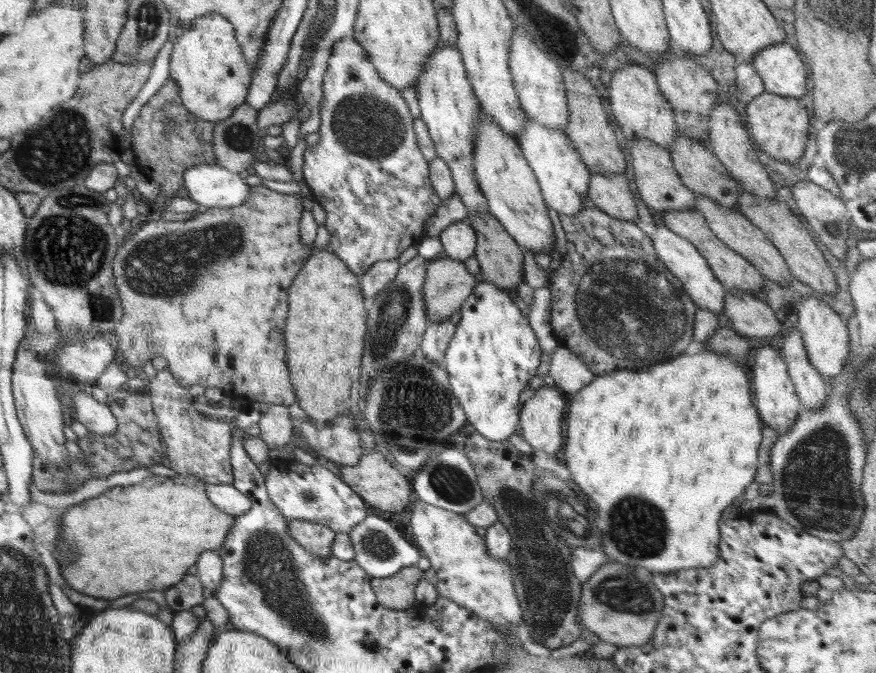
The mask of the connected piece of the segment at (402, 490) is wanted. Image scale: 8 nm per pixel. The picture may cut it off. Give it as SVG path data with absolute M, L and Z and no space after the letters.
M380 451L365 452L355 466L338 466L340 478L375 509L398 513L412 505L410 502L411 486L408 486L408 482L404 478L404 471L400 471L392 465Z

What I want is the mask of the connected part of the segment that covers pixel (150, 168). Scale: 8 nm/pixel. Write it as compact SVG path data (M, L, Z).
M170 76L140 110L133 123L130 149L134 153L135 166L139 171L160 184L158 199L151 204L153 215L183 188L183 176L188 168L216 162L213 153L215 125L200 119L183 106L178 86Z

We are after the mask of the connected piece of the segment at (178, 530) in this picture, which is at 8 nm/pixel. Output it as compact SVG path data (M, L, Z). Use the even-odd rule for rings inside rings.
M193 474L148 477L138 484L114 487L100 496L61 511L60 543L70 551L82 552L78 564L60 566L66 584L95 599L113 600L133 593L165 591L178 584L202 552L217 551L224 544L235 517L218 510L205 495L206 483Z

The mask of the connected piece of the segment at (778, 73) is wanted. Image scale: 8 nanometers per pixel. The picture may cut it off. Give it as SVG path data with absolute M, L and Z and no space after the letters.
M785 41L771 44L757 52L751 63L762 80L765 92L803 101L807 93L807 69L804 66L804 58L800 55L800 52L796 52L790 44Z

